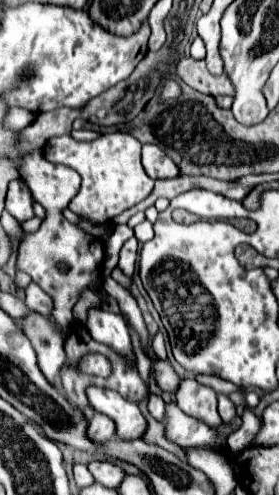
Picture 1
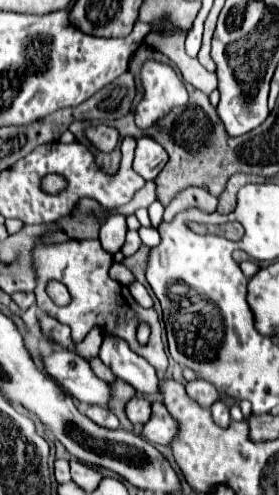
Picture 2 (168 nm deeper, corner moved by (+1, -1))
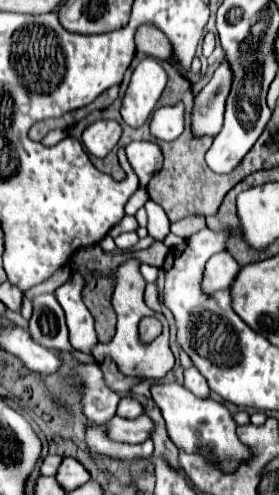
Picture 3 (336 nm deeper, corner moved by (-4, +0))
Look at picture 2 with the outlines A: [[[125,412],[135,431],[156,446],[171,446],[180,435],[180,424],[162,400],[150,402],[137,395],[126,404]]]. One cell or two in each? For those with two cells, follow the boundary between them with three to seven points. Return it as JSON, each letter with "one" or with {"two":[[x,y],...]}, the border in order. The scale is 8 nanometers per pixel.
{"A":{"two":[[152,402],[150,417],[138,431]]}}

